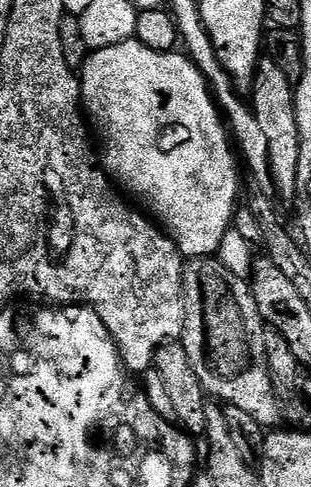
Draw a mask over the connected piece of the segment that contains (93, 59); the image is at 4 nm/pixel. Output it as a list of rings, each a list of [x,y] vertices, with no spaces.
[[[135,38],[120,42],[116,46],[93,49],[81,66],[80,83],[85,115],[88,117],[96,136],[96,131],[98,131],[98,136],[102,139],[102,148],[100,144],[100,163],[106,169],[106,175],[110,177],[111,181],[119,189],[127,188],[139,200],[137,203],[143,209],[150,208],[151,213],[149,212],[149,215],[157,221],[162,231],[173,240],[174,245],[178,247],[183,257],[214,256],[217,253],[220,242],[224,242],[224,234],[231,231],[234,223],[234,213],[240,204],[240,201],[238,201],[238,168],[240,170],[240,160],[236,155],[236,148],[232,143],[232,137],[227,125],[224,123],[224,117],[219,112],[213,96],[210,95],[210,89],[206,87],[206,79],[200,74],[198,67],[192,63],[189,56],[181,51],[157,52],[148,46],[144,46]]]

